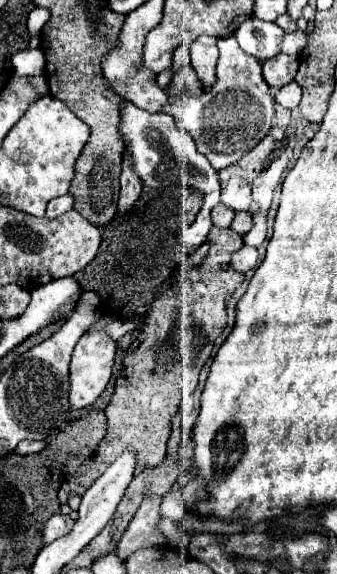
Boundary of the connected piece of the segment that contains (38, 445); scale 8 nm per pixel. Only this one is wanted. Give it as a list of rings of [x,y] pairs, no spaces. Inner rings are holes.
[[[22,440],[16,448],[16,454],[28,454],[28,452],[40,452],[44,450],[46,440]]]

